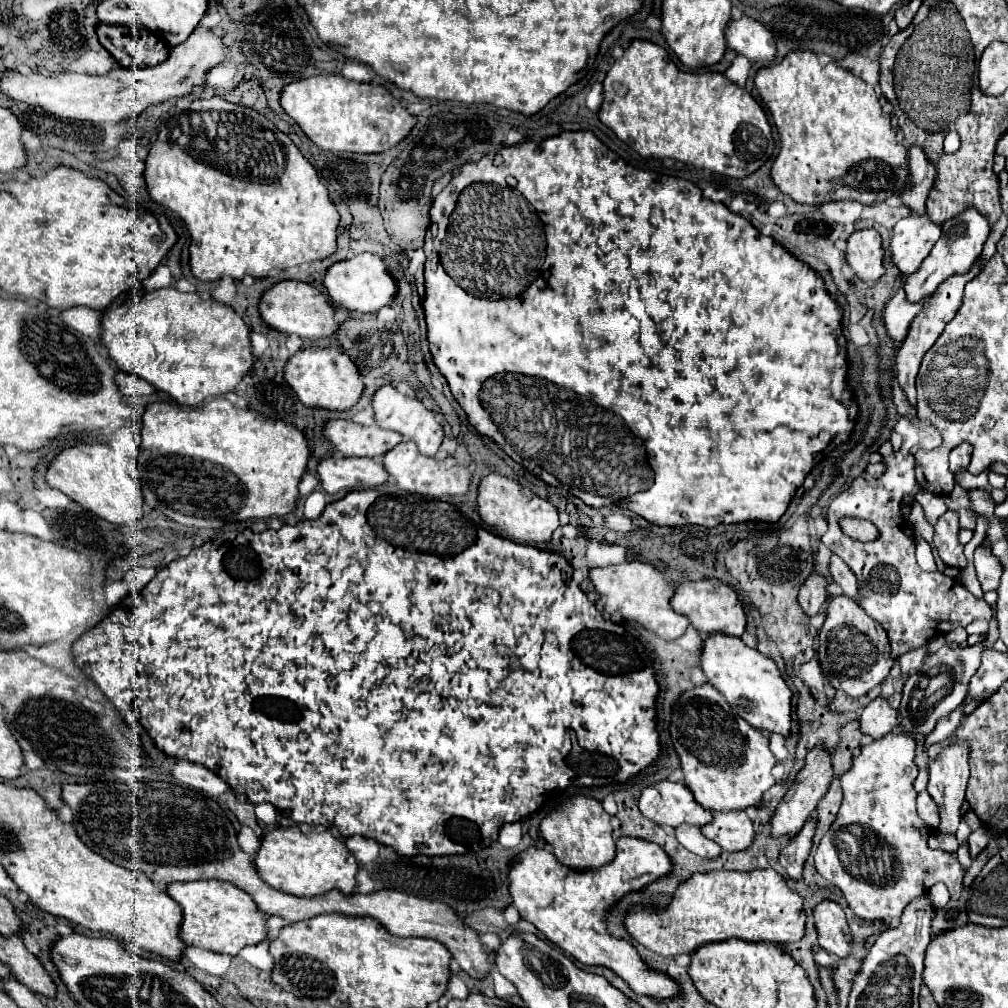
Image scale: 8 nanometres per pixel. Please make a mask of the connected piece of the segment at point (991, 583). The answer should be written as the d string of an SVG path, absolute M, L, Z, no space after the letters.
M978 548L974 552L974 566L978 572L978 580L982 584L982 590L998 590L1000 586L1000 576L1002 576L1002 564L1000 560L992 554L990 548Z

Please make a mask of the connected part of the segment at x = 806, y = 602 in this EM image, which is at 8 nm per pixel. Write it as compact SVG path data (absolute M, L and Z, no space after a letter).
M812 572L808 576L808 580L802 584L800 594L798 594L798 602L808 616L814 616L826 604L826 600L828 600L826 586L828 586L828 578L818 572Z

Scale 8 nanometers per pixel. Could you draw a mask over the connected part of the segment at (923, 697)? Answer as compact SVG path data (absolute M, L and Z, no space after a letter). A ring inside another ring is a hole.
M984 644L966 646L966 648L942 646L938 652L926 656L918 672L912 672L906 678L904 690L902 690L902 704L898 710L898 718L906 734L914 734L914 736L930 734L938 718L950 714L954 708L958 708L964 702L966 692L968 692L968 682L980 666L982 648ZM914 718L924 718L924 726L918 726Z

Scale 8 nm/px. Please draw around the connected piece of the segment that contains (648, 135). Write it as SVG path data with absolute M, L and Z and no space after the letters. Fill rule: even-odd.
M634 40L630 44L630 48L624 52L624 56L620 60L616 60L604 80L604 102L602 102L602 108L600 108L600 120L614 130L614 134L628 142L632 140L632 148L642 154L642 156L652 156L652 158L674 158L674 160L680 160L680 162L686 162L686 164L692 164L692 166L700 166L700 168L708 168L712 172L718 172L718 174L724 174L724 176L730 176L730 178L744 178L752 172L756 172L772 154L774 154L774 136L772 136L772 128L770 128L770 122L766 118L766 112L764 108L740 86L732 84L724 74L716 74L716 72L682 72L668 56L668 52L658 46L658 44L652 44L648 40ZM614 82L622 82L628 86L628 96L620 98L616 92L614 92Z

